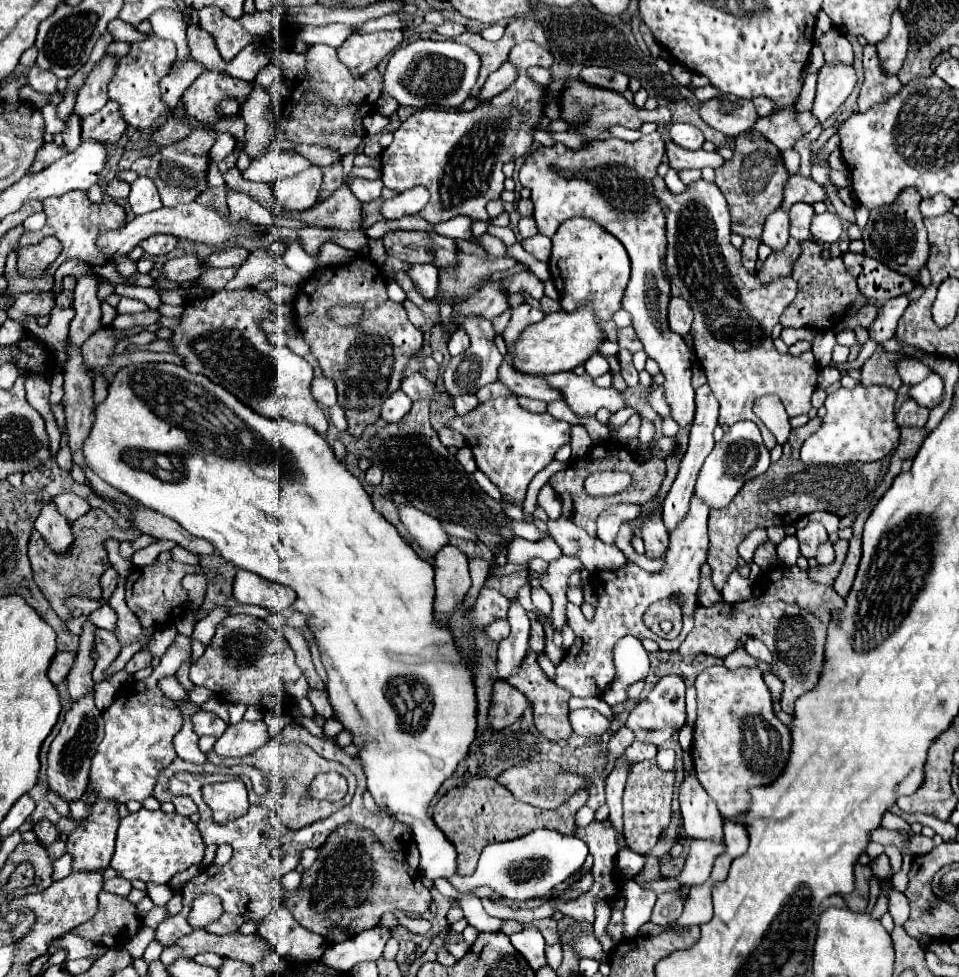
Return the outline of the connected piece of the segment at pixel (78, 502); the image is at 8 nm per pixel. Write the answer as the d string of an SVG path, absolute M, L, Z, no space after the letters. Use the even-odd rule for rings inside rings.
M72 493L58 495L54 501L56 501L56 509L60 511L60 515L64 515L68 521L80 519L80 517L82 517L84 513L88 513L88 509L90 509L88 501L84 501L84 499L78 497L78 495L72 495Z

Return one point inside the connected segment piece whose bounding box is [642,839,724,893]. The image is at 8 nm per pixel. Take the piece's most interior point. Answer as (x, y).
(698, 865)

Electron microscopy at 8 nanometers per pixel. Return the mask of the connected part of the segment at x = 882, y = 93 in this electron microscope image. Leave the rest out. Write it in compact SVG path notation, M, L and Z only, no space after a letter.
M864 45L864 83L860 87L858 95L858 111L866 111L872 105L896 95L902 87L896 75L888 75L882 65L876 51L876 45Z

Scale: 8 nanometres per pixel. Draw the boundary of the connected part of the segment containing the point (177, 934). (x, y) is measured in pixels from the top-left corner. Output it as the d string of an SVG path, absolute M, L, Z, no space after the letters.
M186 903L180 913L172 915L170 919L166 919L166 921L162 921L162 923L158 925L154 939L160 941L162 947L170 947L170 945L174 945L180 937L192 933L192 927L190 927L190 923L188 923L188 919L186 919L186 917L188 917L188 907L190 907L190 903Z

